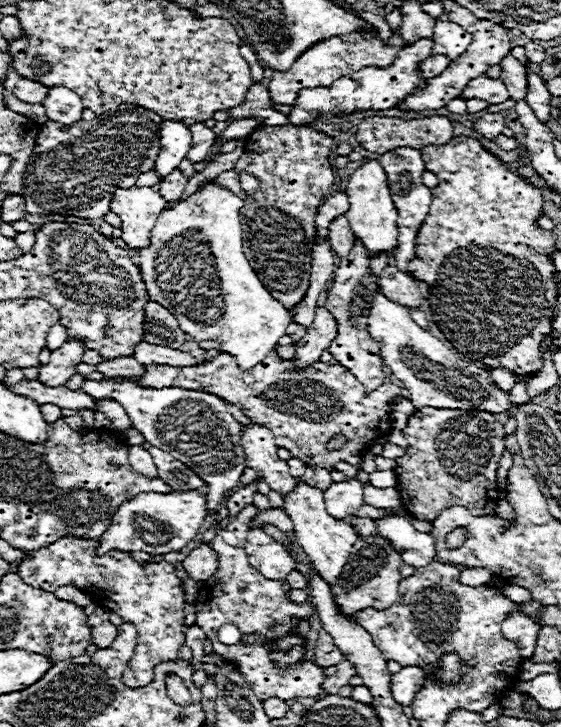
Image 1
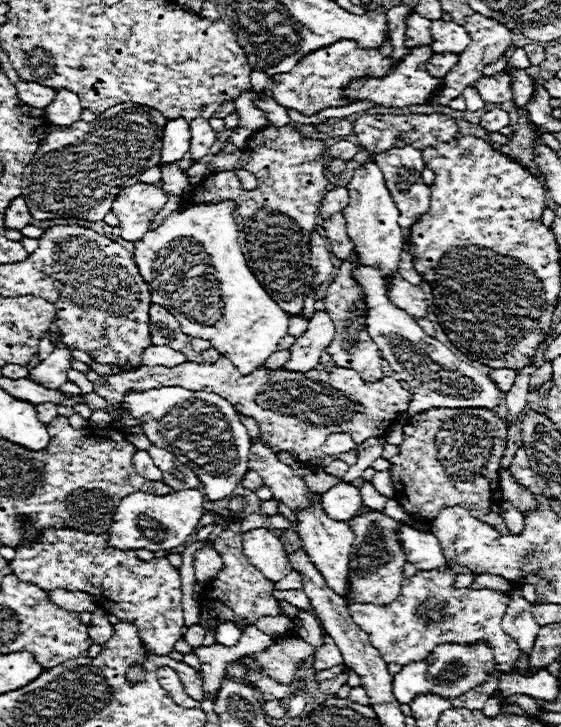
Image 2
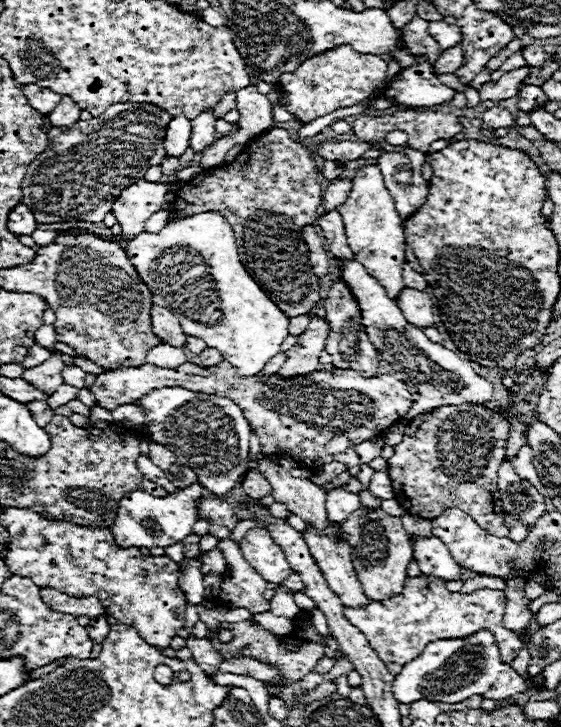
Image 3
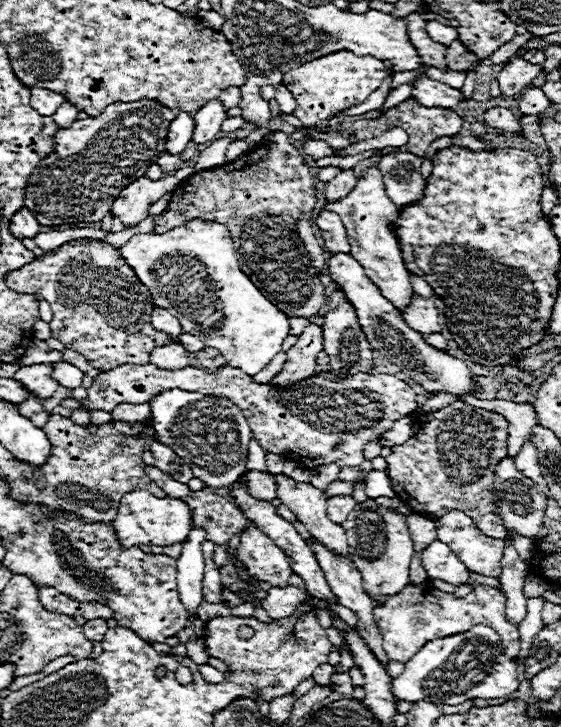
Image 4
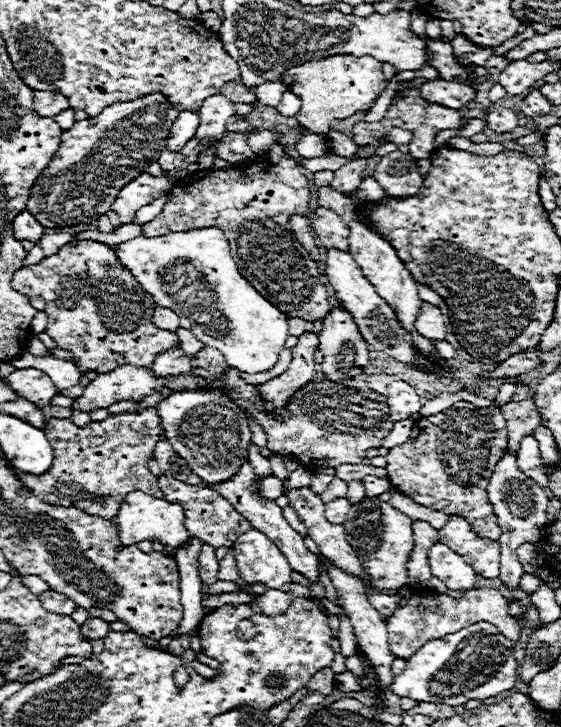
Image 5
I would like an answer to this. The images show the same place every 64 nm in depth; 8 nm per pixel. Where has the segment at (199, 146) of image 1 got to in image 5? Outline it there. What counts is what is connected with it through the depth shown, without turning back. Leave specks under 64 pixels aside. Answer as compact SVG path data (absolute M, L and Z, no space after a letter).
M210 96L208 100L204 100L204 104L198 110L198 118L200 124L196 128L196 138L214 138L222 132L226 132L226 120L234 116L234 104L220 96Z

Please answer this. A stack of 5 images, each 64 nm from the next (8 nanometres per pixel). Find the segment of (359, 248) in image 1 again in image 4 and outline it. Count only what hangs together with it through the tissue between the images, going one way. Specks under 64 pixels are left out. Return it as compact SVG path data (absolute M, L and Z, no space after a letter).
M340 288L330 294L330 298L326 302L324 318L326 318L326 322L322 326L324 328L324 352L330 356L330 370L338 372L338 374L370 372L374 366L374 358L372 358L374 350L358 324L358 316L356 316L354 306L346 300L346 296Z

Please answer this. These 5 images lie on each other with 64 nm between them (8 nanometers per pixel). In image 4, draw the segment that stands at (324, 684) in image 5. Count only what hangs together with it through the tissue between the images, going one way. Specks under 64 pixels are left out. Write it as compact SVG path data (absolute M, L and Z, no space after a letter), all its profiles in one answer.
M324 662L324 664L320 664L320 666L316 668L314 680L324 686L324 684L330 684L330 676L332 676L332 674L334 674L334 666L328 664L328 662Z

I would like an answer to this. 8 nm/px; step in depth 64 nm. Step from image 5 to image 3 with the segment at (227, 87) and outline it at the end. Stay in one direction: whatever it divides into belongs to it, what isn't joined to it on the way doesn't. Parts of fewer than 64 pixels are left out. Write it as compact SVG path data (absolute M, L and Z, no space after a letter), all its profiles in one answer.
M234 92L224 94L222 100L218 102L218 106L214 108L214 110L216 110L216 116L218 116L218 118L224 118L224 114L228 114L230 110L234 110L234 106L236 106L236 96L234 96Z

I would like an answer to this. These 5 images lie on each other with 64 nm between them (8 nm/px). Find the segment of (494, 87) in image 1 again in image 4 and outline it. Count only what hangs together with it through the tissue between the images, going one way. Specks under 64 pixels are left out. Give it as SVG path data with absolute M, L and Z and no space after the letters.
M510 58L510 64L500 72L500 92L502 96L514 96L522 92L538 74L542 66L530 64L522 58Z

